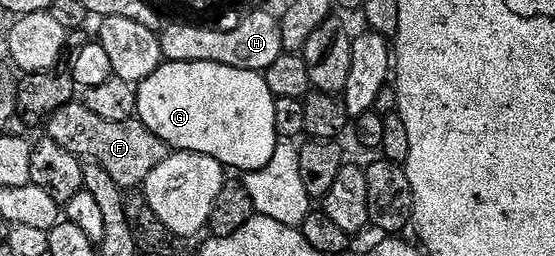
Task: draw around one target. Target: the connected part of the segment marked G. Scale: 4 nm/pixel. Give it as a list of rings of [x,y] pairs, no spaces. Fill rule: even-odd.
[[[164,62],[148,79],[138,84],[137,92],[138,119],[175,151],[201,153],[205,157],[213,157],[224,168],[231,170],[232,167],[246,173],[269,165],[269,157],[273,157],[275,146],[281,142],[273,121],[276,97],[270,91],[266,78],[258,71],[242,71],[216,63]]]

